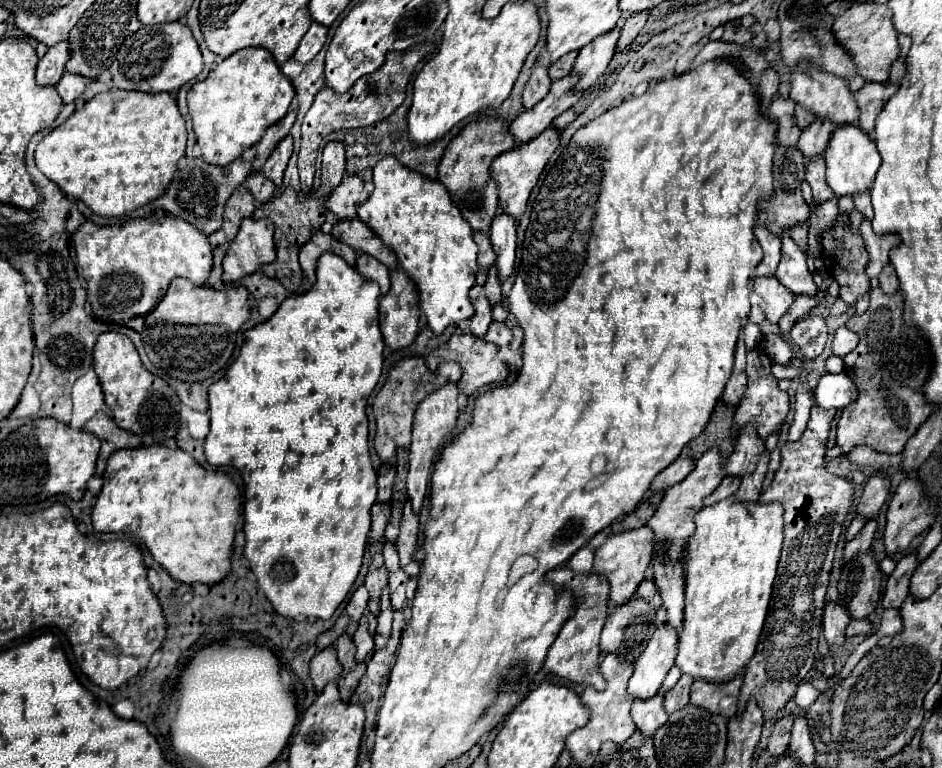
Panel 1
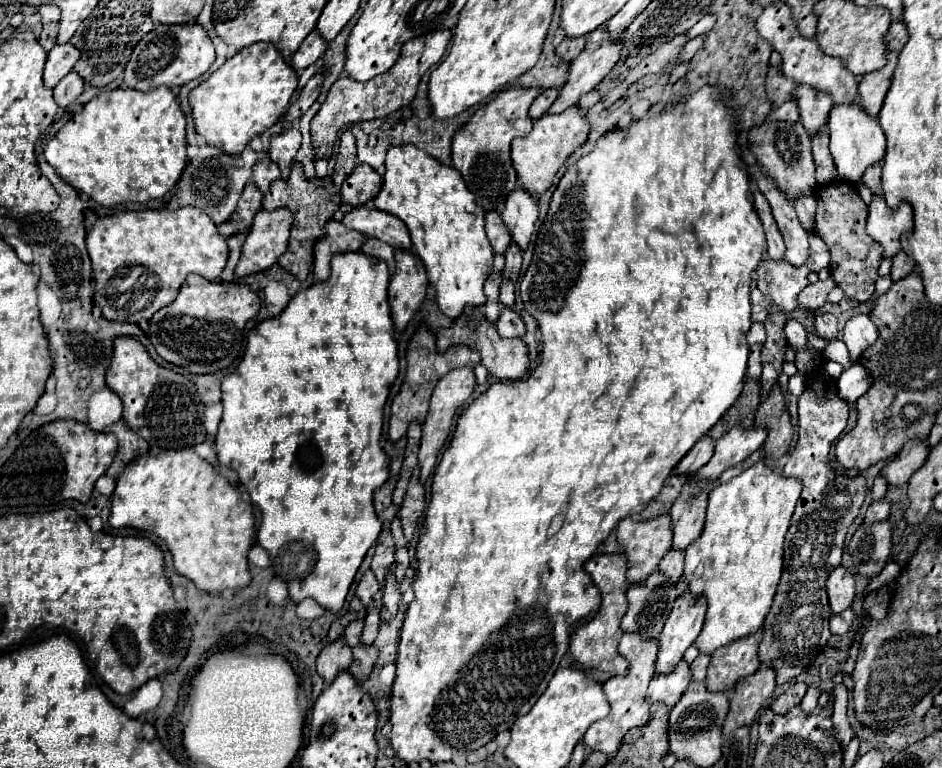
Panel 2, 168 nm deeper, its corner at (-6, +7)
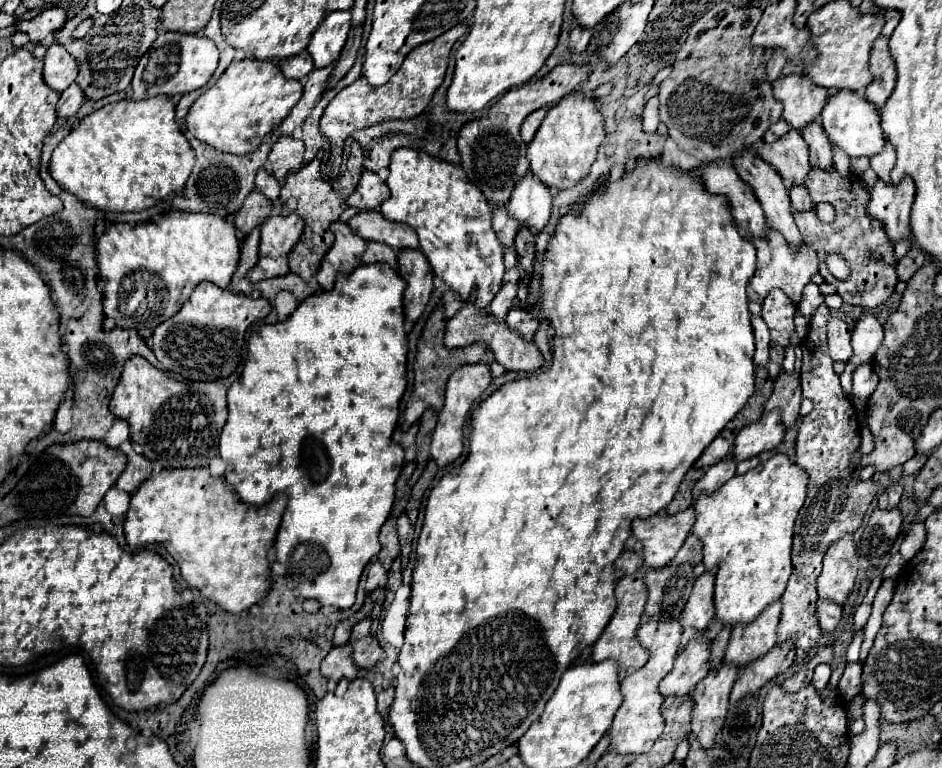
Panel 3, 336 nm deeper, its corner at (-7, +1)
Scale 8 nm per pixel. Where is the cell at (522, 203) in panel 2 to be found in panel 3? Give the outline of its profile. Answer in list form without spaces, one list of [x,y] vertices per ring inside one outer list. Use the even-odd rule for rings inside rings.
[[[526,177],[516,183],[506,211],[522,227],[528,227],[532,233],[544,229],[552,211],[552,191],[544,187],[536,177]]]

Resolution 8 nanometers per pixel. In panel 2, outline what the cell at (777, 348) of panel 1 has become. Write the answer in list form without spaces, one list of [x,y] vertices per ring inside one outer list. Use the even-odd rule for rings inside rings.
[[[789,319],[787,325],[785,325],[785,335],[787,335],[789,345],[795,347],[797,351],[807,349],[807,331],[805,331],[805,327],[799,321]]]

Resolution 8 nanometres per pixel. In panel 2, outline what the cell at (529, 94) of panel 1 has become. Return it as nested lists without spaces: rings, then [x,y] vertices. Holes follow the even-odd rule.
[[[545,89],[529,107],[529,117],[539,119],[543,113],[547,113],[547,109],[553,105],[555,97],[557,97],[557,89]]]

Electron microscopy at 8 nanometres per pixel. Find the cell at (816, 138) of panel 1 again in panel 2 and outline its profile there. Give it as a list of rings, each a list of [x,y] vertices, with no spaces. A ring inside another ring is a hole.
[[[809,85],[795,87],[795,97],[799,107],[799,121],[809,133],[817,133],[827,125],[829,111],[833,107],[831,95],[823,93],[819,89],[811,89]]]

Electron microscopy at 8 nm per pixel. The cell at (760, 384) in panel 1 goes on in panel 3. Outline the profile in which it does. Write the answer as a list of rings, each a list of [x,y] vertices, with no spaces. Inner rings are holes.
[[[774,289],[768,297],[764,297],[762,319],[766,321],[772,335],[770,361],[766,363],[770,379],[776,379],[782,371],[786,347],[790,345],[790,337],[794,333],[794,313],[796,305],[780,289]]]

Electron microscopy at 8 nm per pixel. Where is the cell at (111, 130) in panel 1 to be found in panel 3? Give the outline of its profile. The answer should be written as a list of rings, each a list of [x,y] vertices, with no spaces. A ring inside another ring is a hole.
[[[156,95],[142,101],[122,99],[92,111],[58,143],[50,159],[50,175],[64,191],[104,211],[142,211],[168,195],[178,195],[184,189],[192,167],[194,151],[176,125],[174,101],[168,95]]]

